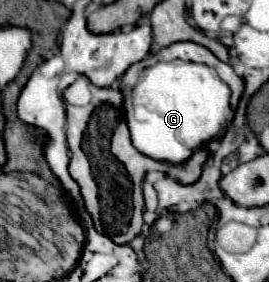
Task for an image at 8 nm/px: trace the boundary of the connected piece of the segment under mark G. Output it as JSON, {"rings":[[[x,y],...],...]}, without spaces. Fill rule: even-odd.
{"rings":[[[175,42],[167,48],[161,48],[157,54],[151,54],[131,65],[122,77],[122,84],[125,98],[124,120],[129,126],[133,146],[153,160],[185,164],[193,154],[189,152],[189,148],[199,150],[203,148],[203,144],[223,132],[227,120],[234,114],[230,100],[235,104],[239,102],[245,82],[227,62],[215,58],[201,44]],[[213,68],[219,72],[219,76]]]}

